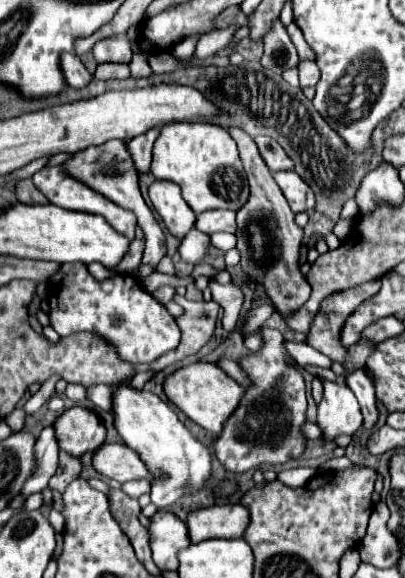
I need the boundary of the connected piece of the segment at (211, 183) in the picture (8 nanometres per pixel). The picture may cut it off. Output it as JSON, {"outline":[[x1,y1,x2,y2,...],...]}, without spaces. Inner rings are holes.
{"outline":[[167,123,153,147,151,173,155,179,173,181,181,187,183,199,199,215,209,209,237,211,247,203,249,185,239,159,237,145,227,129,215,123]]}

